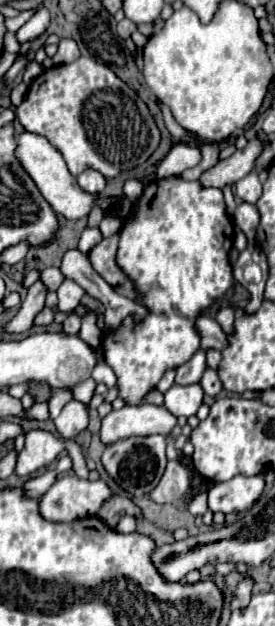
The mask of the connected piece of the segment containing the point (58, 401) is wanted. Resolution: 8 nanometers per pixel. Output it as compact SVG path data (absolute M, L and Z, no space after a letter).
M62 389L62 391L52 391L52 397L50 397L50 401L48 401L48 405L50 405L50 417L52 419L56 419L58 415L60 415L60 411L62 411L62 407L70 401L70 393L68 393L68 389Z

